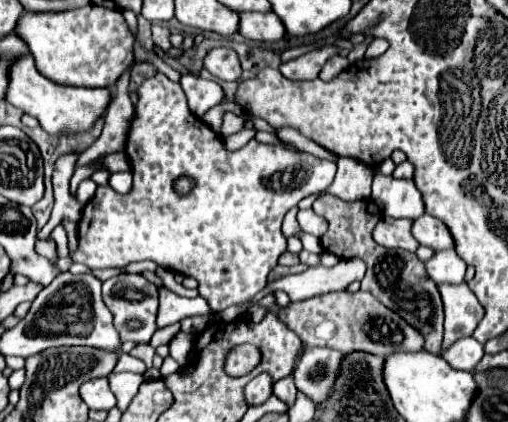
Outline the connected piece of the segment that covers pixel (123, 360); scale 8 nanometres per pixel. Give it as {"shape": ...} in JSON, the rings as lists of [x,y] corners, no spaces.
{"shape":[[[122,353],[118,357],[116,367],[114,367],[114,373],[120,373],[120,371],[134,371],[134,373],[140,373],[142,375],[146,371],[146,365],[144,365],[144,361],[140,361],[140,359],[132,357],[132,355]]]}

